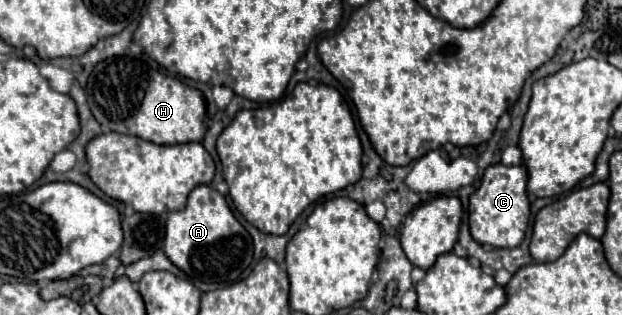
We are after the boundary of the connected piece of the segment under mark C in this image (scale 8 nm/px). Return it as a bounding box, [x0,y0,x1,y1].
[470,164,530,248]

